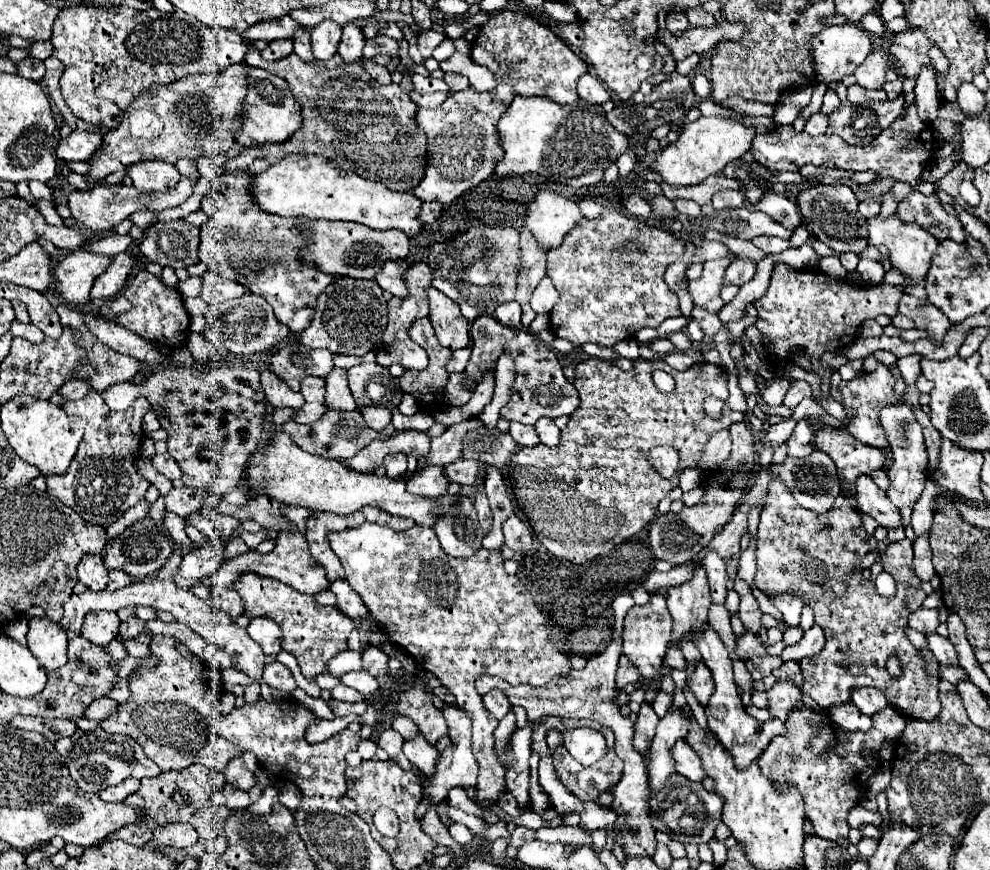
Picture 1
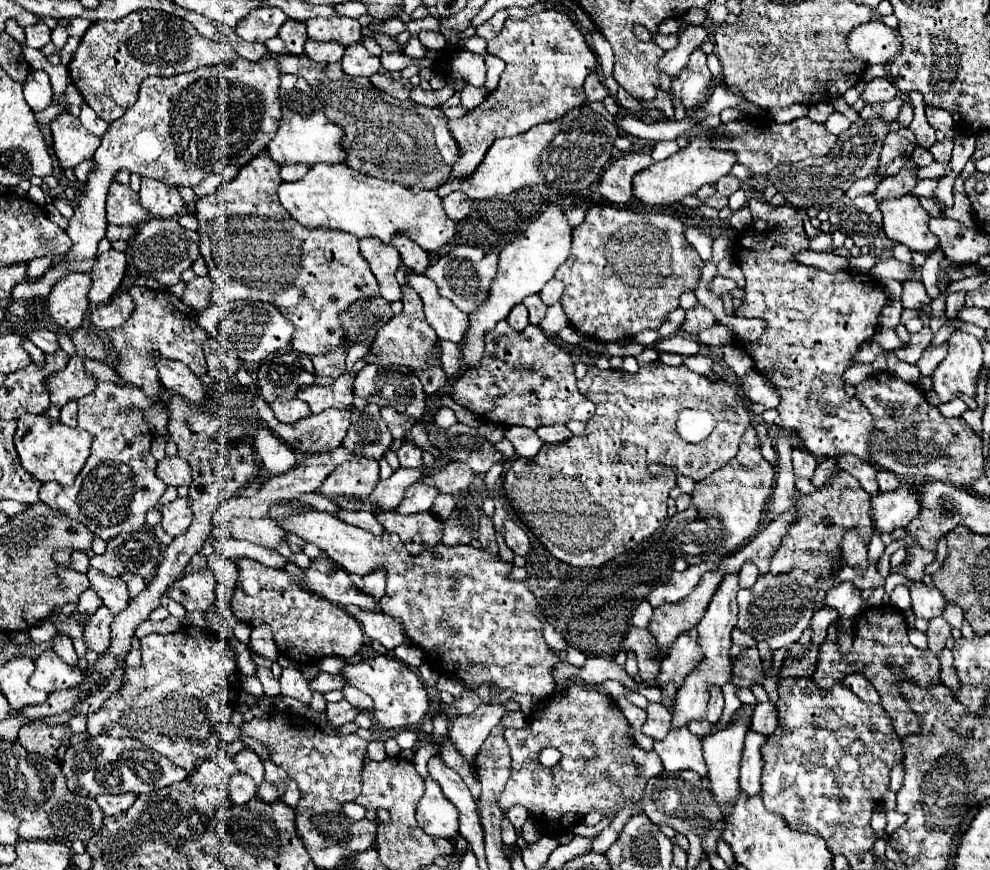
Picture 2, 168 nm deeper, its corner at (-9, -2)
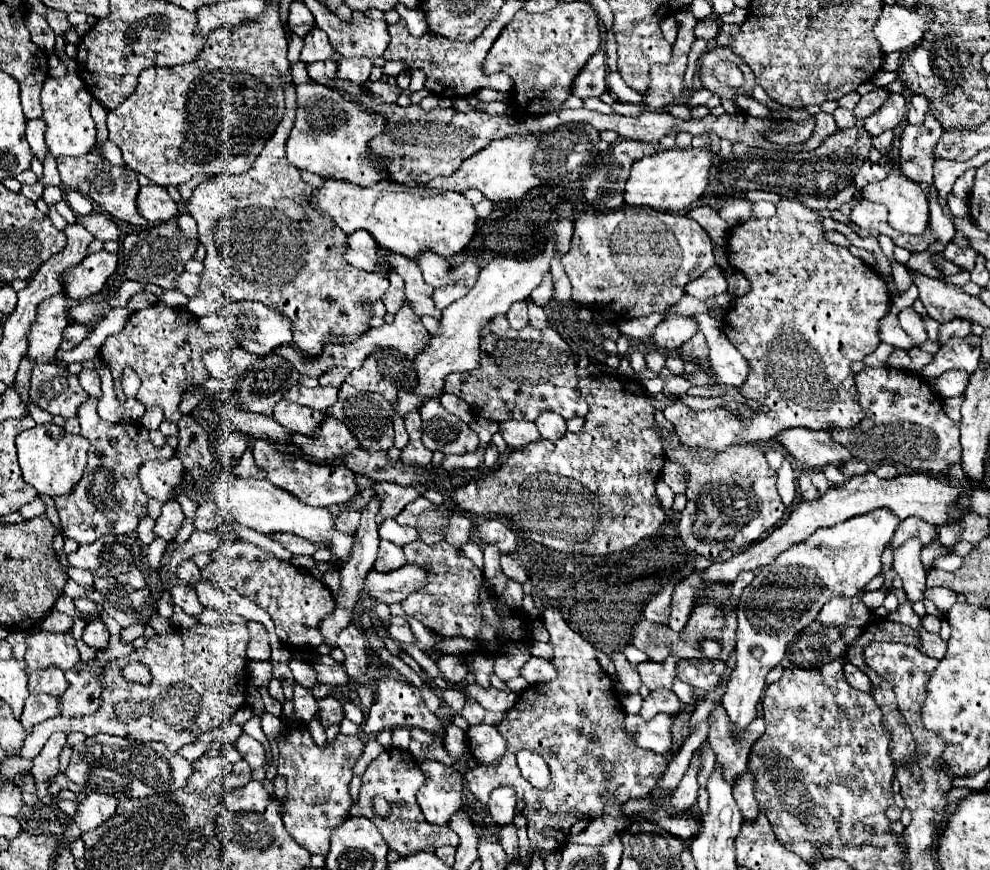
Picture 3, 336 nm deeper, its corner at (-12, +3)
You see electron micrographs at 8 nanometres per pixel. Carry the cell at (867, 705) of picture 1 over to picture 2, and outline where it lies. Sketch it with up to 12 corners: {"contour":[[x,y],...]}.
{"contour":[[847,675],[843,685],[865,703],[881,703],[863,675]]}

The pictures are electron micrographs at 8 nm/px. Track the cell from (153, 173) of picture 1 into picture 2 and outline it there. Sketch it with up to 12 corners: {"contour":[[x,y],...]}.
{"contour":[[141,179],[139,201],[169,219],[185,205],[175,185]]}

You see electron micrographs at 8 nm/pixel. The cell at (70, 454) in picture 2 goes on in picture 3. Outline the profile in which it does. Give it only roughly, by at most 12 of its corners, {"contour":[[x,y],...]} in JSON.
{"contour":[[56,424],[24,430],[16,448],[38,494],[70,494],[90,442]]}

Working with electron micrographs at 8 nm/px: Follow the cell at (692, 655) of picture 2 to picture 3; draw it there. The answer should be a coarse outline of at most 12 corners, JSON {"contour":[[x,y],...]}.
{"contour":[[676,660],[642,662],[638,674],[648,690],[672,688]]}

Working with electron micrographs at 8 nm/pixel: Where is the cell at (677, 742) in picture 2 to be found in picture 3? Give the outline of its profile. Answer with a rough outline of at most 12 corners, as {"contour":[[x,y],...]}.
{"contour":[[624,716],[624,728],[644,750],[668,756],[674,716]]}

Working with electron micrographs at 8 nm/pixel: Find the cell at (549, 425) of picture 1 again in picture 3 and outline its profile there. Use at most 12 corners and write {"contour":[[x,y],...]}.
{"contour":[[554,412],[536,420],[544,440],[558,440],[566,432],[566,420]]}

